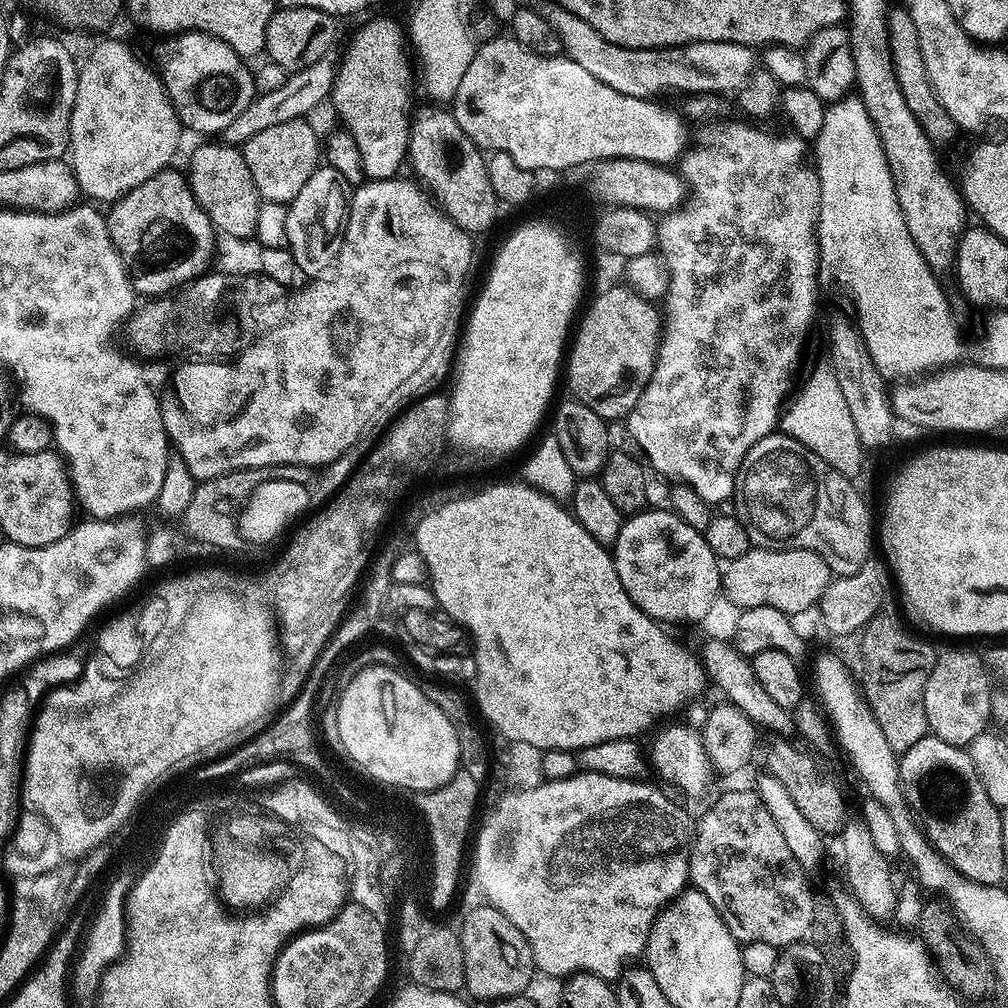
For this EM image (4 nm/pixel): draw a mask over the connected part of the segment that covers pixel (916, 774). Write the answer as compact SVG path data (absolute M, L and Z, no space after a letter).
M931 734L924 736L910 750L900 757L900 782L909 797L915 798L915 807L920 807L922 827L928 833L928 840L950 861L966 878L979 884L999 885L1004 876L1006 863L1003 860L1003 838L1001 836L1001 809L987 796L978 774L971 761L971 754L964 748L954 746L950 742L942 742L942 738Z

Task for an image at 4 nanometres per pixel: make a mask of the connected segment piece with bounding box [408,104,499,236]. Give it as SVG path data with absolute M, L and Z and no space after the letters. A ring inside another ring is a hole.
M436 104L415 111L409 140L408 160L414 173L432 192L445 215L451 217L464 232L484 234L484 224L492 220L492 204L499 201L488 180L487 161L471 139L458 126L451 111ZM452 156L455 167L452 169Z

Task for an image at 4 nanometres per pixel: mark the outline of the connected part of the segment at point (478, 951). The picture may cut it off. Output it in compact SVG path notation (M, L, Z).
M491 906L483 907L470 909L464 921L458 924L464 955L464 988L469 992L467 995L473 1001L499 1002L527 993L532 984L532 972L537 971L528 940L522 930L518 930L518 926L506 918L506 914Z

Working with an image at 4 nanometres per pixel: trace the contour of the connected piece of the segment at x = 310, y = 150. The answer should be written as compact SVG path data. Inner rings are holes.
M304 118L279 122L266 130L254 134L242 146L246 170L250 170L250 178L254 178L254 186L258 190L261 201L287 206L292 199L306 186L306 178L314 174L314 170L322 160L322 144Z

